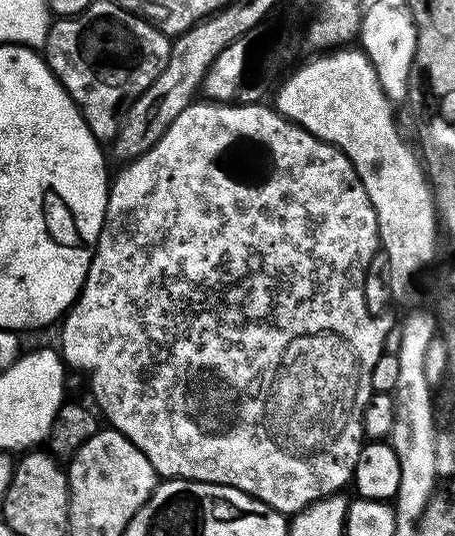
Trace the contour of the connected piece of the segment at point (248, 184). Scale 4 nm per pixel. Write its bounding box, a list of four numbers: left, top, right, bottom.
[57,101,385,517]

